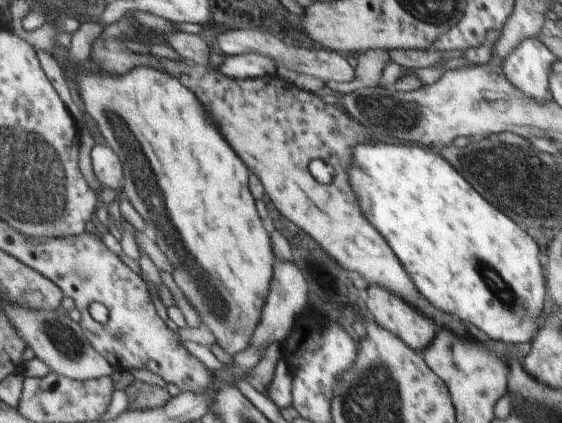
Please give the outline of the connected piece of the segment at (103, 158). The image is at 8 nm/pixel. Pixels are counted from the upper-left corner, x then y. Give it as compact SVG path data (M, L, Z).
M96 144L91 156L95 174L101 184L118 190L124 187L124 163L111 146Z

